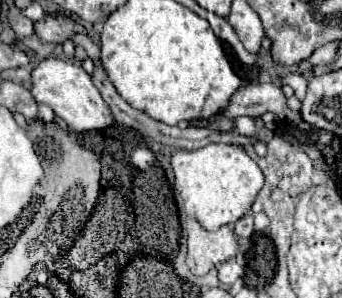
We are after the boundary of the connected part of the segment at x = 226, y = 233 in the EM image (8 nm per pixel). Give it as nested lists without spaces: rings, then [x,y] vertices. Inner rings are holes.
[[[187,219],[187,265],[193,275],[207,275],[213,267],[223,261],[229,261],[237,255],[239,243],[237,235],[229,225],[223,225],[219,231],[205,231],[195,219]]]

